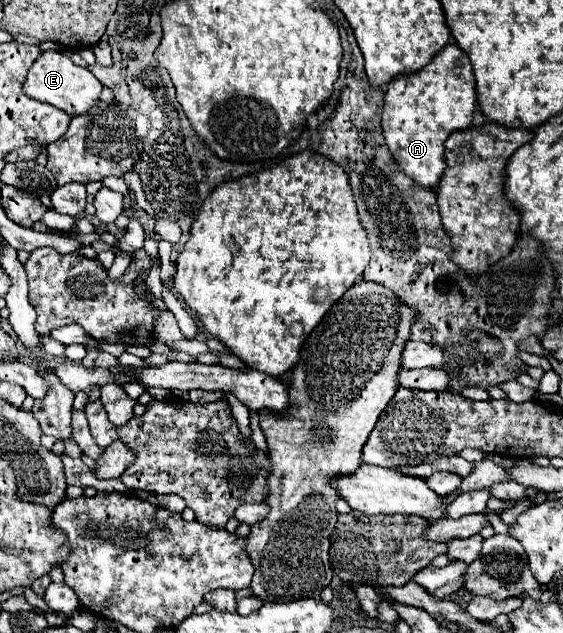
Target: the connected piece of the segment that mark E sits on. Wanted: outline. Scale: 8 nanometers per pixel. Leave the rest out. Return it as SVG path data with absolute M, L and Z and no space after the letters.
M42 52L42 56L28 70L22 90L26 96L38 102L52 104L70 116L78 116L90 112L100 102L102 84L98 82L98 78L94 78L88 68L76 66L64 52Z

